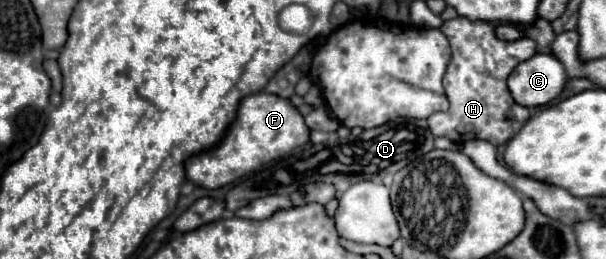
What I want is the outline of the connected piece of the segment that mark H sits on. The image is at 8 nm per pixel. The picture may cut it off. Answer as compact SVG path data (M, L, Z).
M463 16L447 20L441 32L447 36L453 50L443 78L445 94L451 106L447 112L435 112L427 118L429 130L435 136L445 136L457 144L475 138L487 140L493 146L505 144L507 138L511 138L513 134L513 124L507 118L507 110L513 106L507 78L517 64L535 54L535 42L529 38L499 42L499 38L495 38L495 28L489 22L467 22L467 18Z

